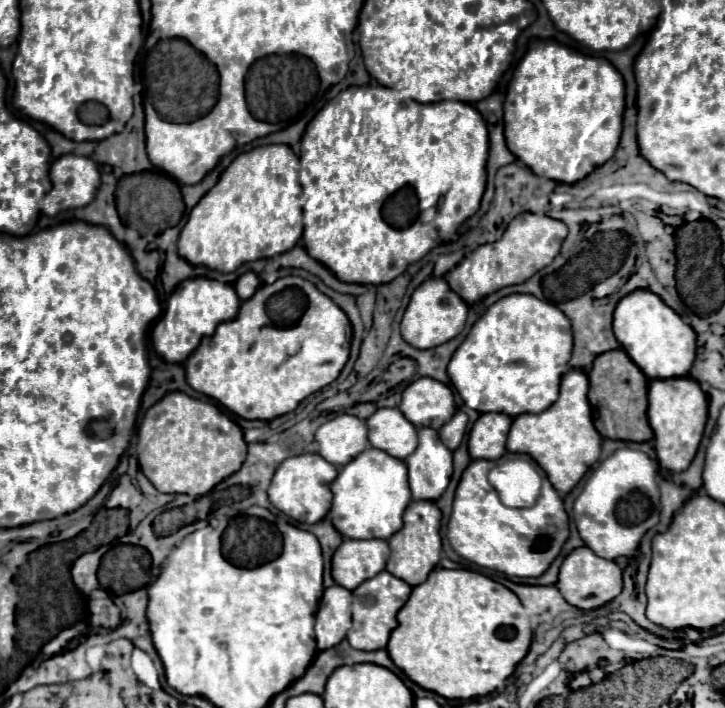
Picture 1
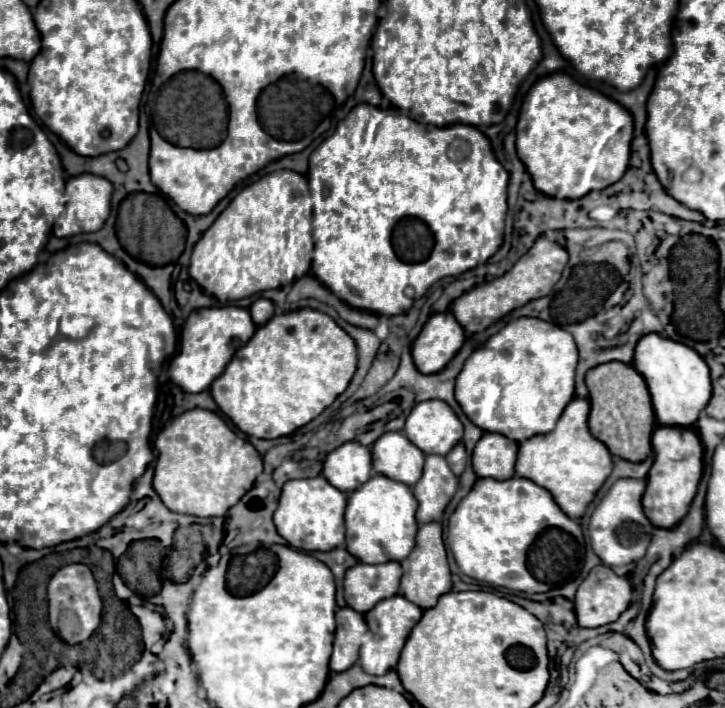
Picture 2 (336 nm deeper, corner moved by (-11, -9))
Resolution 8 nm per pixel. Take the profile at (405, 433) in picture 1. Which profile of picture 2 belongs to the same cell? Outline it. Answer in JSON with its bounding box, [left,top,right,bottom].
[371,431,423,485]

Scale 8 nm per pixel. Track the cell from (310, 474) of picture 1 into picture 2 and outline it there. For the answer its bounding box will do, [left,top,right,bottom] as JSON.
[273,475,347,553]

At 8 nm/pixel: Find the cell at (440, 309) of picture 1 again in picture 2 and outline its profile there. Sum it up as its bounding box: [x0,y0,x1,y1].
[413,311,465,373]

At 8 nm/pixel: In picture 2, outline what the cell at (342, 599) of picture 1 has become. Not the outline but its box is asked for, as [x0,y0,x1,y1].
[331,607,367,673]

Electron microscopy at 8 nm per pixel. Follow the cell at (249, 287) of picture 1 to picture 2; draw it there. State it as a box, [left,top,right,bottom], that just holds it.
[249,299,275,327]

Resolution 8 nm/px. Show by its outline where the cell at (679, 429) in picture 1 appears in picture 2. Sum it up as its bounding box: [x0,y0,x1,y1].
[643,427,703,529]

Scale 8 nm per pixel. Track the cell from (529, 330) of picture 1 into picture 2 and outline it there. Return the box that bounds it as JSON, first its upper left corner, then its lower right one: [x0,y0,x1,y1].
[455,317,577,441]

